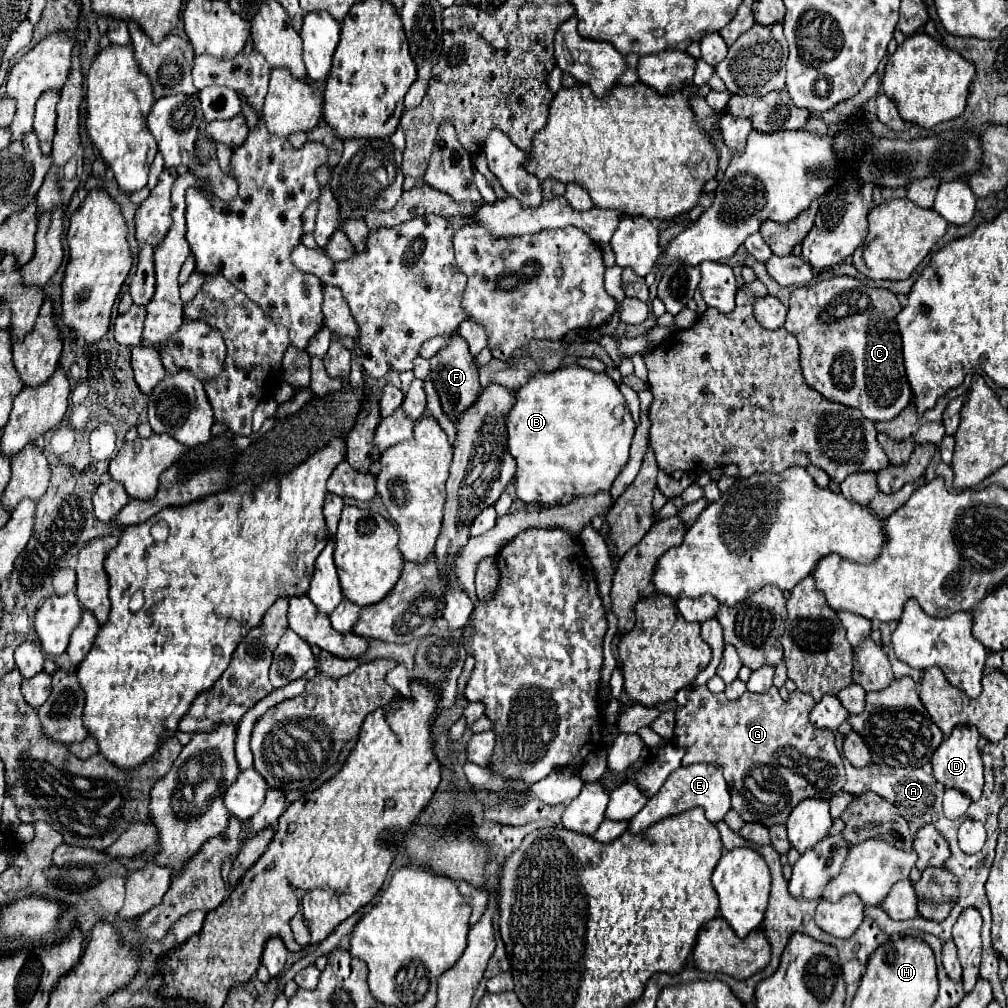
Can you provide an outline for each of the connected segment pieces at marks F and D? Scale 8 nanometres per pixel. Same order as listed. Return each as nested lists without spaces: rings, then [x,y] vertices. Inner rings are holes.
[[[452,335],[450,339],[450,345],[442,351],[438,351],[432,359],[430,359],[430,365],[432,365],[432,373],[430,373],[430,379],[438,391],[438,397],[440,397],[440,403],[442,403],[442,411],[448,415],[448,419],[456,421],[470,405],[476,403],[482,387],[480,387],[480,381],[478,381],[478,367],[474,363],[474,357],[470,355],[468,351],[468,343],[460,337],[460,335]]]
[[[958,725],[958,727],[954,727],[952,735],[948,739],[944,739],[938,745],[936,753],[932,755],[934,779],[944,787],[952,787],[952,789],[962,791],[972,801],[980,799],[982,785],[984,785],[984,775],[982,775],[984,767],[982,767],[982,757],[978,751],[978,739],[980,739],[980,733],[976,729],[966,727],[966,725]]]

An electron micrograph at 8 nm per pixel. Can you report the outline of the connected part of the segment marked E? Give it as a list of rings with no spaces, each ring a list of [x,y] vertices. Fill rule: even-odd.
[[[698,763],[698,765],[688,765],[688,767],[680,767],[672,773],[672,777],[666,779],[666,783],[660,787],[660,791],[650,797],[644,805],[644,809],[630,819],[628,823],[628,833],[636,835],[642,833],[644,829],[648,829],[652,823],[668,817],[668,815],[678,815],[686,809],[692,807],[702,807],[708,821],[718,823],[724,819],[724,815],[730,811],[730,793],[726,787],[726,781],[722,777],[722,769],[718,765],[708,765],[708,763]]]

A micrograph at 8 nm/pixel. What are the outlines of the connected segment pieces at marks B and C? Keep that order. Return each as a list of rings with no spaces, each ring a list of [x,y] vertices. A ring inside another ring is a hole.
[[[568,365],[568,367],[558,367],[552,373],[544,373],[538,371],[536,375],[530,377],[530,381],[526,385],[522,385],[520,389],[516,389],[516,401],[510,407],[508,415],[506,415],[506,429],[508,429],[508,451],[516,461],[516,475],[514,475],[514,485],[516,485],[516,497],[524,503],[540,503],[540,505],[554,505],[562,499],[562,495],[596,495],[598,491],[610,491],[616,475],[622,471],[622,467],[628,461],[628,451],[630,451],[630,443],[634,437],[634,421],[632,415],[626,407],[626,401],[620,393],[620,389],[614,385],[614,381],[606,375],[606,373],[594,373],[586,367],[580,365]]]
[[[832,277],[808,287],[794,289],[790,295],[784,327],[800,343],[800,367],[806,385],[830,401],[860,409],[862,415],[874,423],[896,417],[914,397],[904,369],[902,339],[896,323],[900,309],[902,307],[892,291],[860,285],[860,281],[852,277]]]

